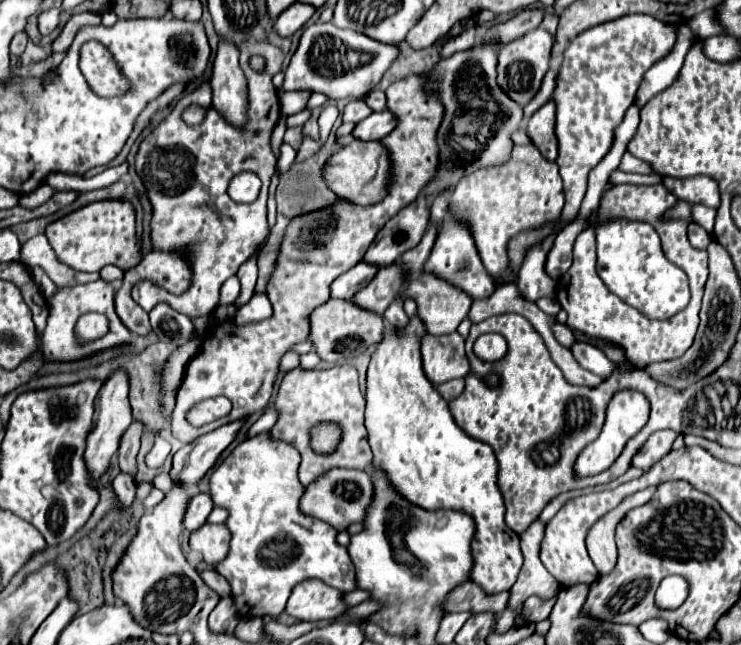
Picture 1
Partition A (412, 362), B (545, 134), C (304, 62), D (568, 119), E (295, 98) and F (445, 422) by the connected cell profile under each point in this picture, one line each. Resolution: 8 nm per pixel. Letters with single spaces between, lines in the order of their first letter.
A F
B
C
D
E

